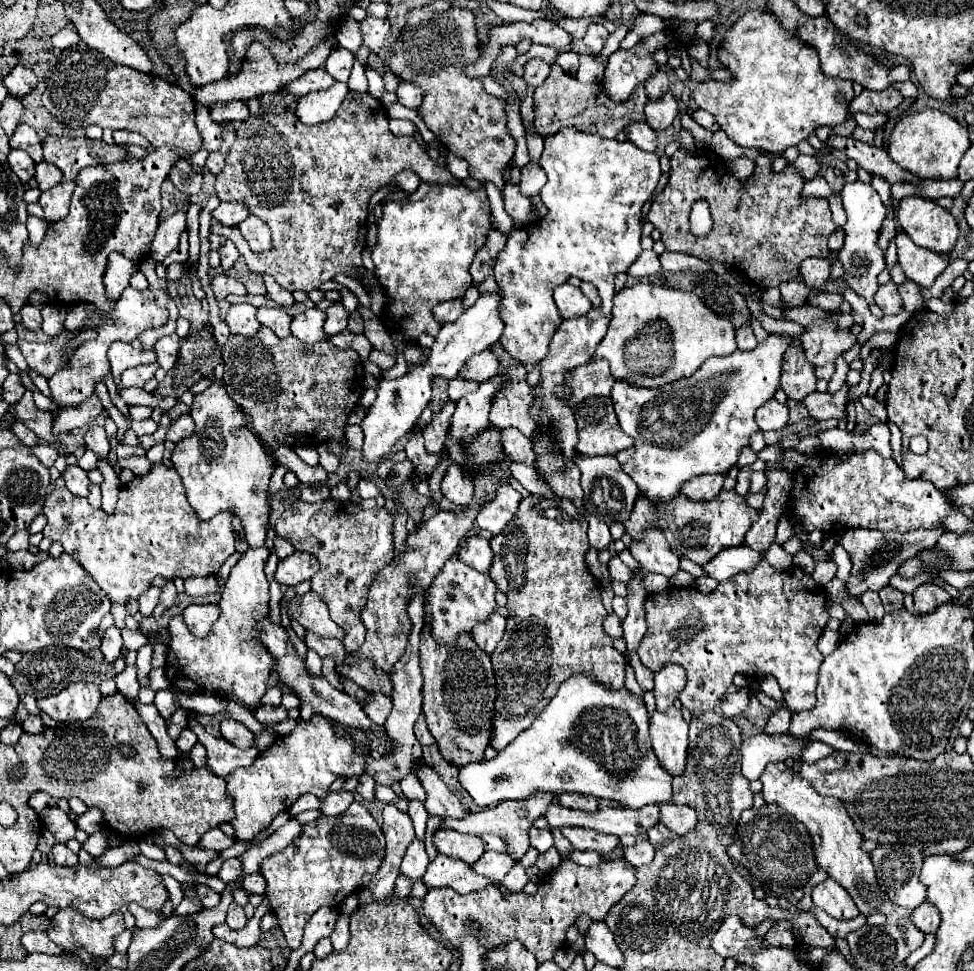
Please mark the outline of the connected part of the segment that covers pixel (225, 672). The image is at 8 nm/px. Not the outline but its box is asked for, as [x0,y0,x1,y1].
[165,548,273,710]

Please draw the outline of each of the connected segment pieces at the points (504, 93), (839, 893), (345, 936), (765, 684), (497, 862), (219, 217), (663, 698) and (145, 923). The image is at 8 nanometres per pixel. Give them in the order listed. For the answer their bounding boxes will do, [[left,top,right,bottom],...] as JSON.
[[483,78,511,100],[811,878,859,920],[331,910,349,950],[759,678,783,700],[473,852,515,886],[211,202,249,226],[653,664,685,712],[127,904,163,928]]

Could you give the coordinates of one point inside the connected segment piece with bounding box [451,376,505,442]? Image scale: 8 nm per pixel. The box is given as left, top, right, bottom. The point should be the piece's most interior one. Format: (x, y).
(472, 413)

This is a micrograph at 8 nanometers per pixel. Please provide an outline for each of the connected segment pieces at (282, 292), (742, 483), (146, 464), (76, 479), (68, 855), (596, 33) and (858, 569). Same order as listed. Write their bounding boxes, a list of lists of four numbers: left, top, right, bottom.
[[263,276,295,306],[735,466,751,496],[129,456,151,476],[63,464,89,496],[51,844,77,866],[583,24,609,54],[837,528,943,596]]

